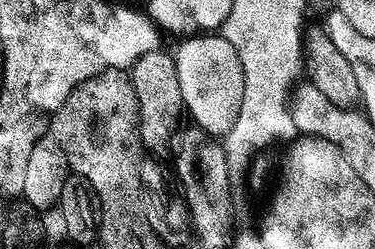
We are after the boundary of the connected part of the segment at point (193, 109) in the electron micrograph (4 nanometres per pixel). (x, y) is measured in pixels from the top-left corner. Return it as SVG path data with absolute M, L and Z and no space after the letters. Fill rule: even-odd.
M204 33L184 37L178 44L173 57L176 62L176 77L179 78L181 103L194 120L194 125L203 129L210 136L223 138L231 130L242 105L242 67L239 66L238 54L231 42L220 34Z

